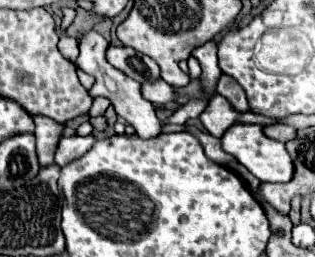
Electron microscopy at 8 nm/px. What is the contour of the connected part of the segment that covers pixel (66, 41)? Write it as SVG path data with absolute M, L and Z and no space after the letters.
M66 34L60 36L58 48L60 48L60 52L62 52L64 58L68 58L70 62L76 62L76 58L78 58L78 42L74 38L70 38Z

